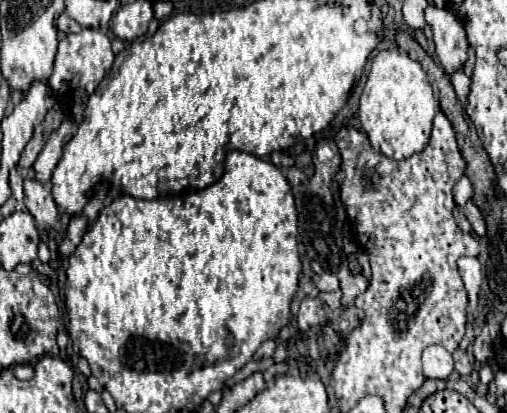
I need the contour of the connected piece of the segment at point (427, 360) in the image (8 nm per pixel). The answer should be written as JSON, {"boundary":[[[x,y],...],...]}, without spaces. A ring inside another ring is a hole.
{"boundary":[[[431,345],[423,351],[423,375],[429,379],[447,379],[453,373],[453,357],[441,345]]]}

